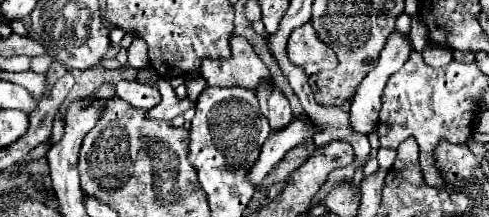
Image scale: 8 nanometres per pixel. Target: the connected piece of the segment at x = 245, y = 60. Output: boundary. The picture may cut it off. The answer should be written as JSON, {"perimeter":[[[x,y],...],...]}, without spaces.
{"perimeter":[[[230,35],[230,59],[204,59],[202,61],[202,77],[210,87],[248,87],[256,89],[256,85],[270,77],[268,67],[262,63],[262,59],[254,53],[248,39],[242,35]]]}

